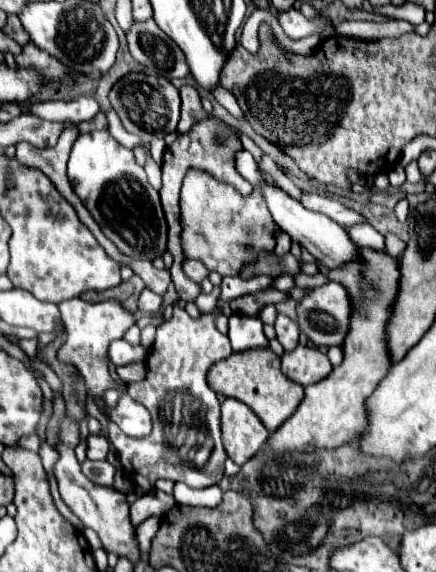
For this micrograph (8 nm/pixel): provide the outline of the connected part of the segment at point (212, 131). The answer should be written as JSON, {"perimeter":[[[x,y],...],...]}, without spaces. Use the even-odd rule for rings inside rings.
{"perimeter":[[[206,119],[196,123],[196,127],[192,127],[190,133],[180,135],[172,145],[166,147],[164,151],[164,161],[162,161],[162,189],[160,189],[160,199],[162,199],[162,207],[164,207],[164,215],[168,221],[168,251],[174,257],[170,275],[172,275],[172,283],[178,291],[178,297],[184,301],[194,301],[200,295],[200,285],[192,283],[192,279],[188,279],[182,271],[182,261],[184,261],[184,253],[180,247],[180,187],[182,187],[182,179],[186,175],[188,169],[200,169],[206,173],[218,173],[218,181],[220,183],[228,183],[232,185],[240,195],[250,195],[252,193],[252,185],[246,179],[240,179],[240,173],[236,171],[236,167],[232,167],[232,155],[236,151],[242,149],[242,143],[236,139],[236,135],[228,129],[228,125],[224,125],[218,119]]]}

